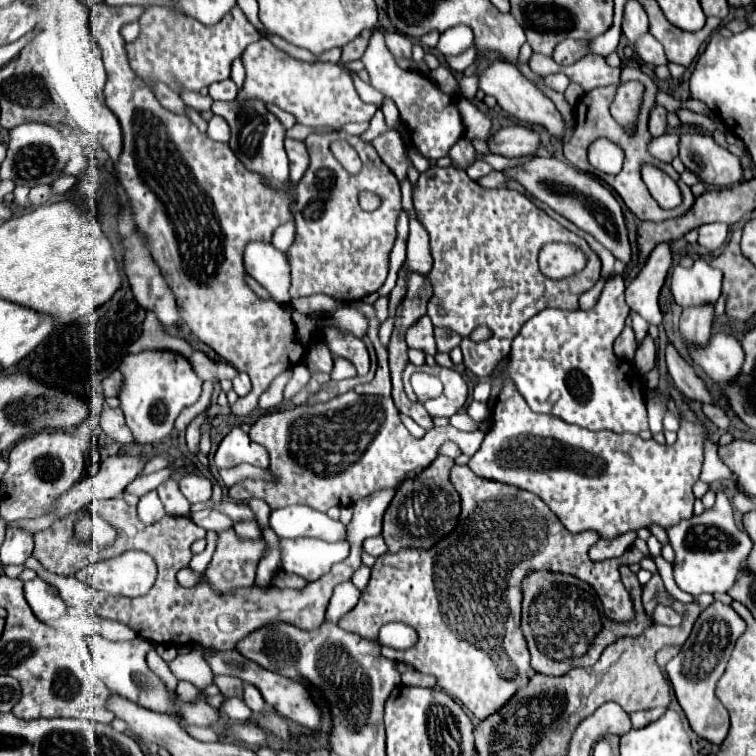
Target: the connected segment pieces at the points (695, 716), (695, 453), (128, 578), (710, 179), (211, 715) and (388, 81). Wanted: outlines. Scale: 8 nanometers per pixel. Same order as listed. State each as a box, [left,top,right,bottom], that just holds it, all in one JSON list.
[[666,601,746,743],[468,385,704,539],[74,551,156,597],[680,133,742,187],[86,635,218,727],[362,29,464,161]]

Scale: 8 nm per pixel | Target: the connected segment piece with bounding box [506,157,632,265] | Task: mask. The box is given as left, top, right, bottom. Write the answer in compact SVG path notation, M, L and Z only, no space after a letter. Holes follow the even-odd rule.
M536 157L522 167L508 169L506 173L508 173L508 177L522 183L526 187L526 191L530 191L538 201L546 203L558 215L566 217L576 227L590 233L598 243L602 243L624 265L628 265L632 261L632 245L628 239L628 229L626 229L626 223L622 217L620 203L616 201L612 191L606 189L596 177L592 177L590 173L582 173L582 171L574 169L570 163L558 161L554 157L550 157L550 159ZM600 235L606 235L606 237L600 239Z

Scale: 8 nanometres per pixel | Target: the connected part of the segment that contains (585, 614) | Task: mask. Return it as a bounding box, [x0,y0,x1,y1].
[522,565,648,675]

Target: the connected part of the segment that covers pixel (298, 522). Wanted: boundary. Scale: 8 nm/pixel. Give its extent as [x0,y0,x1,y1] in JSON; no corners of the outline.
[270,505,346,541]

